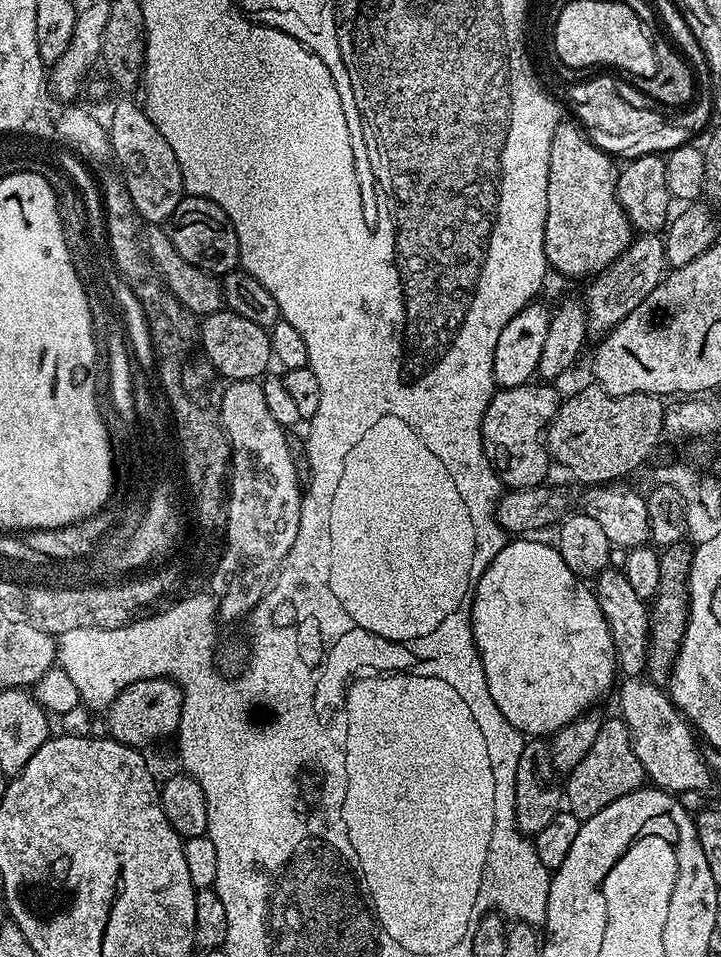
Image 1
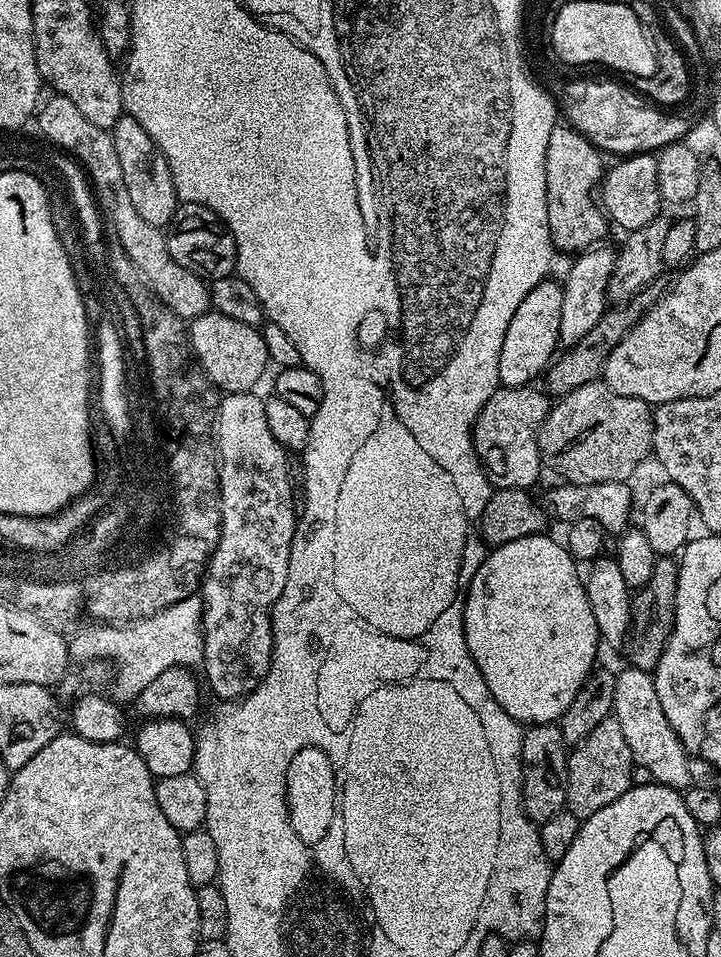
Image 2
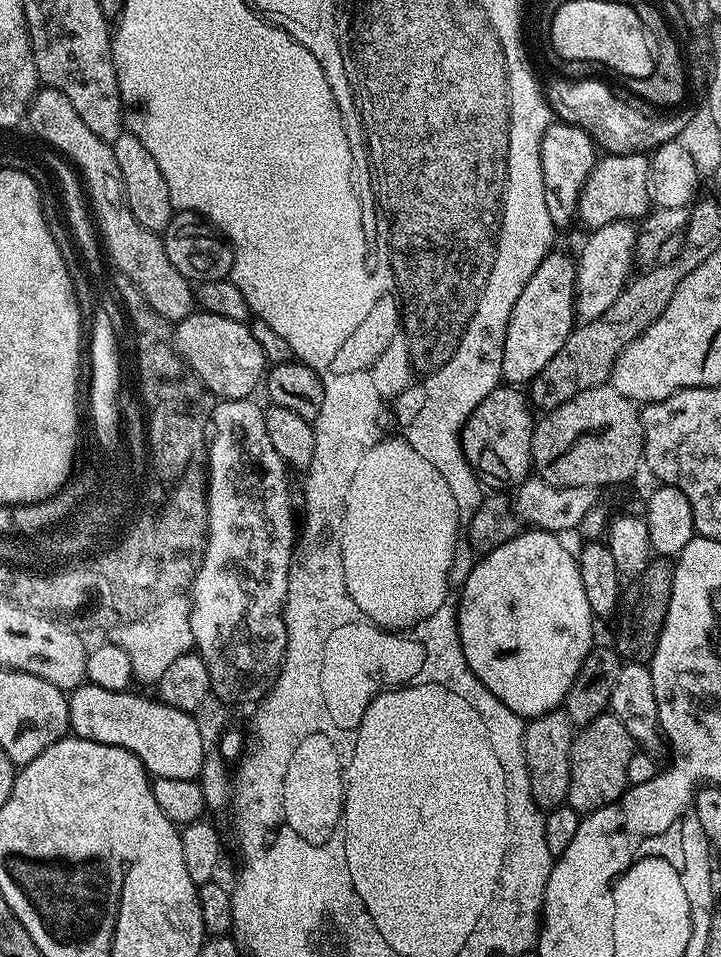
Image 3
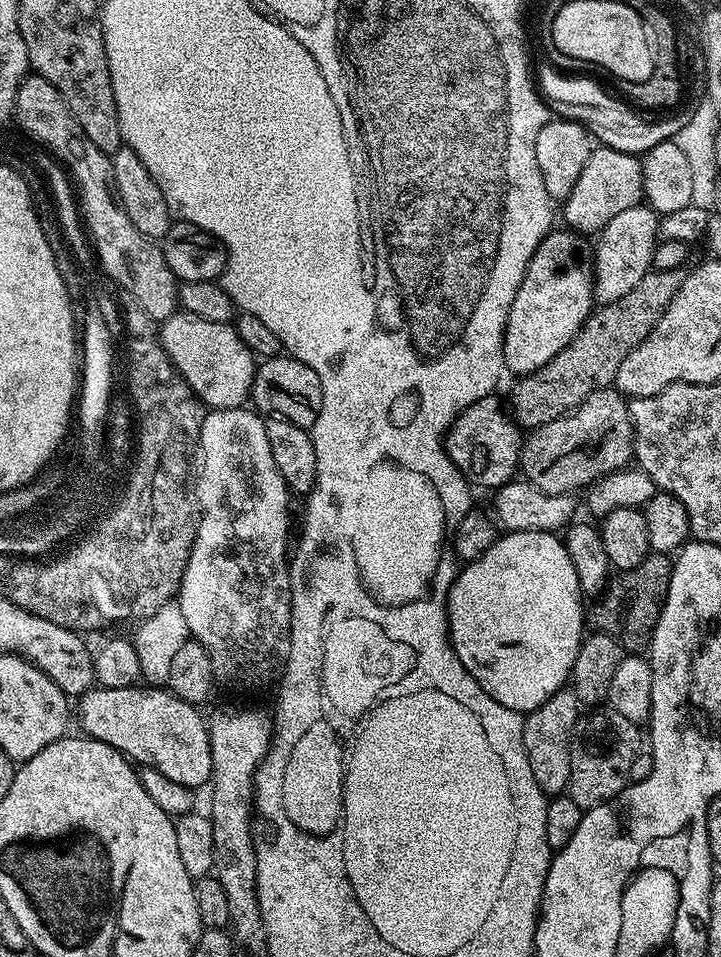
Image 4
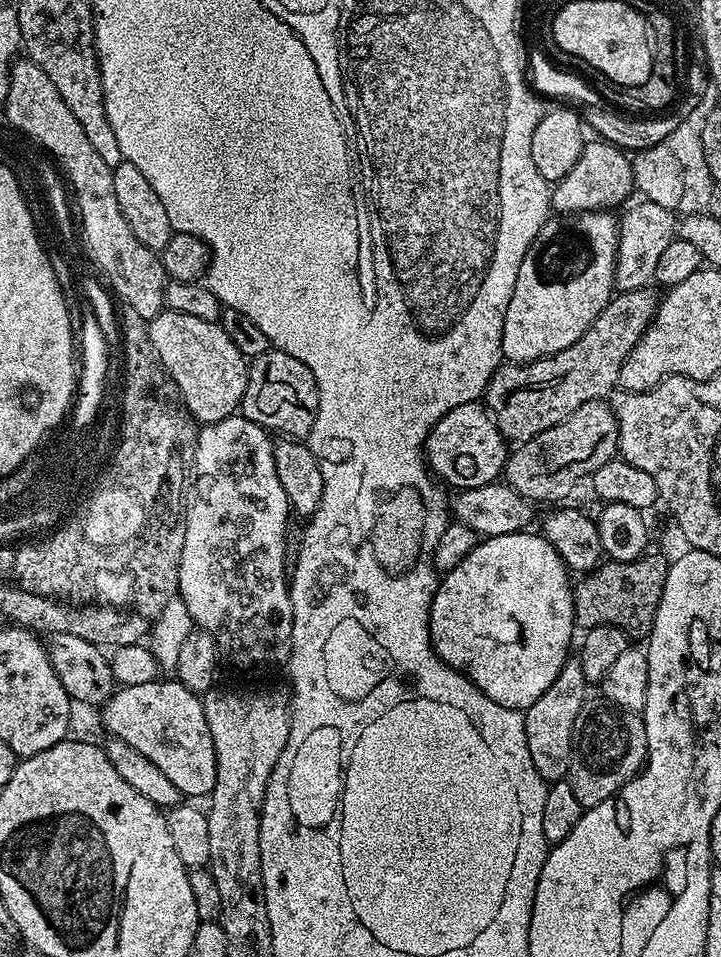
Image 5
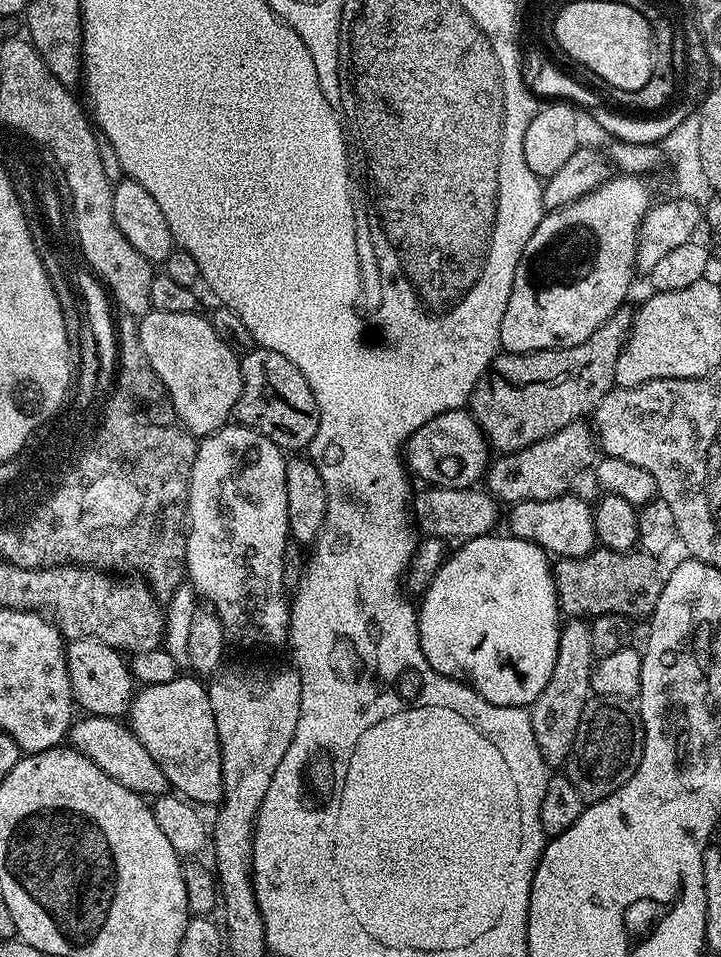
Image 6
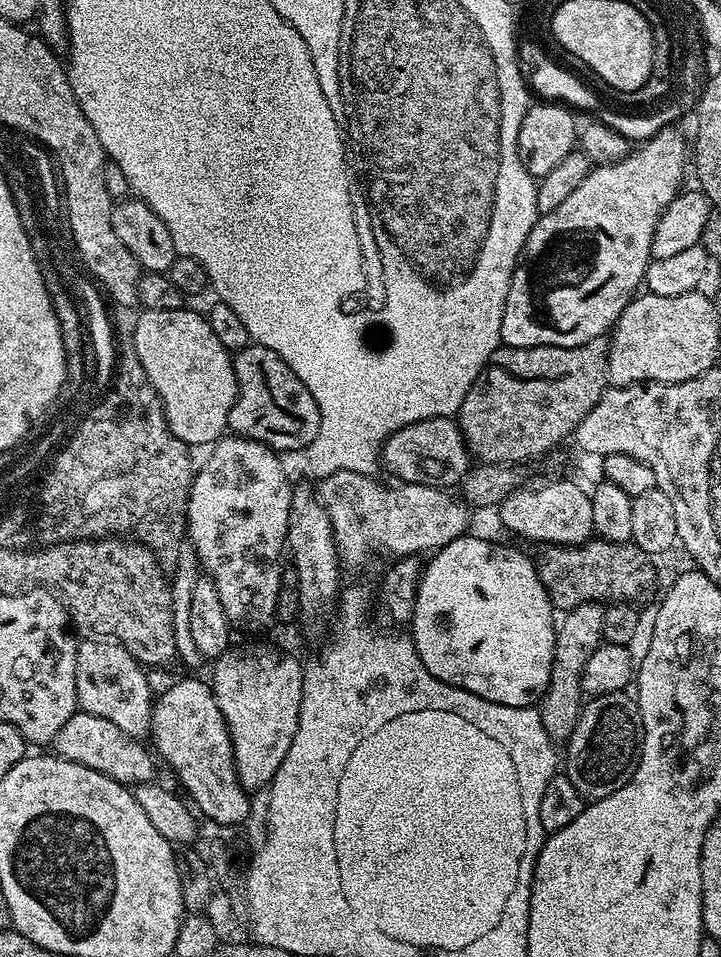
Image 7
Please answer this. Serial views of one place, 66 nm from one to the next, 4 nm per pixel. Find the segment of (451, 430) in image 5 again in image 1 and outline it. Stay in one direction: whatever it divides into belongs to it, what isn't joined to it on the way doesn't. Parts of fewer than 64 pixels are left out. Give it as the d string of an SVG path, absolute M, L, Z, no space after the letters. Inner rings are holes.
M529 382L513 388L500 388L492 393L492 401L486 406L485 416L482 418L481 436L484 452L505 489L538 487L549 479L547 476L550 457L546 433L562 403L562 396L552 388L555 387L548 382Z

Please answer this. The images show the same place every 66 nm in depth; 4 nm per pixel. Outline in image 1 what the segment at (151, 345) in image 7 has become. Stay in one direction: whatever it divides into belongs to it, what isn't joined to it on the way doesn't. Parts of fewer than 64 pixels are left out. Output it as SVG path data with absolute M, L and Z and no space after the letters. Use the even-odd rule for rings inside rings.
M221 310L203 317L199 331L199 347L203 355L225 381L259 381L269 371L268 363L271 365L274 360L272 343L268 337L269 329L258 326L258 322L250 322L250 318Z

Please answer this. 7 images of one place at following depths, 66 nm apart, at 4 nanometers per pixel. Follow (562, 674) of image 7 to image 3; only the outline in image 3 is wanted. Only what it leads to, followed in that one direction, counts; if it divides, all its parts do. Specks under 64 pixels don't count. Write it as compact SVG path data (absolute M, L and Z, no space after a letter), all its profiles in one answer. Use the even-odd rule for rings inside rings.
M557 710L529 719L524 725L524 757L530 778L530 790L542 810L559 808L567 801L570 786L570 754L574 725L567 712Z

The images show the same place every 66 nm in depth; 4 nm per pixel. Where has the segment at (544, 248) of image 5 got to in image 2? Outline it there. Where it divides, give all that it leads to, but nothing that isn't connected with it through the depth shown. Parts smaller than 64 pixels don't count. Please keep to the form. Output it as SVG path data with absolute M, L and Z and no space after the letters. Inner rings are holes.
M555 279L543 280L514 310L510 326L506 326L506 338L502 338L502 354L498 354L498 378L506 388L522 388L533 383L536 375L551 365L558 352L560 335L558 322L562 320L563 287Z

